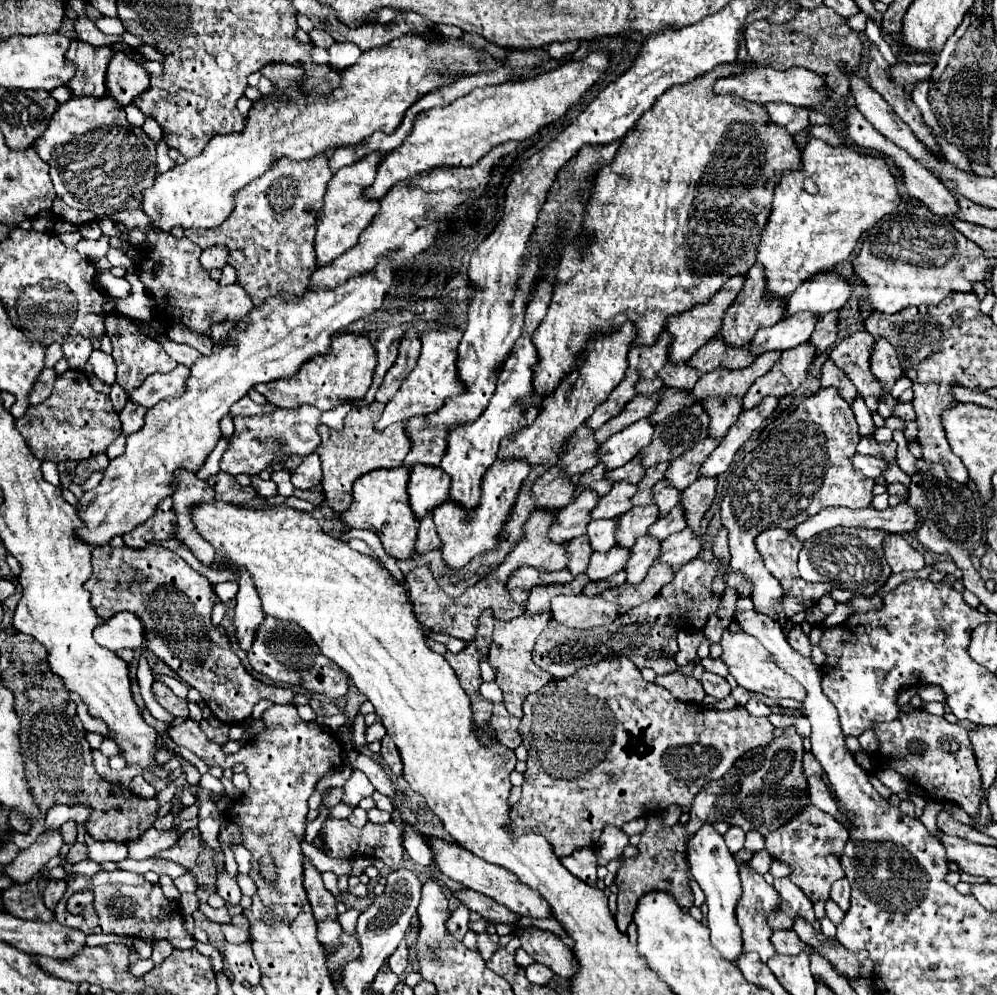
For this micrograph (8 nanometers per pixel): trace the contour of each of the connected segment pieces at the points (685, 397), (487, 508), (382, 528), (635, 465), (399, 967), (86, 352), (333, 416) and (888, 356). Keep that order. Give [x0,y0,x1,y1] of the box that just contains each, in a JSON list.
[[650,390,696,424],[434,460,530,570],[340,468,418,560],[606,456,646,484],[388,942,408,974],[62,336,94,370],[220,404,352,476],[872,338,904,392]]

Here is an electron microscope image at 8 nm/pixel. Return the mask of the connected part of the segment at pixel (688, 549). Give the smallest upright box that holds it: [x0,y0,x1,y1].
[658,528,702,570]

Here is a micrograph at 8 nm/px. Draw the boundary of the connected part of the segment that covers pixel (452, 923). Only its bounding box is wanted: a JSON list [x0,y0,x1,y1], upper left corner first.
[448,904,470,940]

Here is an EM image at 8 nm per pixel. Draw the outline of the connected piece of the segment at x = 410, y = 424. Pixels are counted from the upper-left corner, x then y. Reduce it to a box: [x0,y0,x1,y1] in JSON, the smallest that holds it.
[402,416,448,466]

